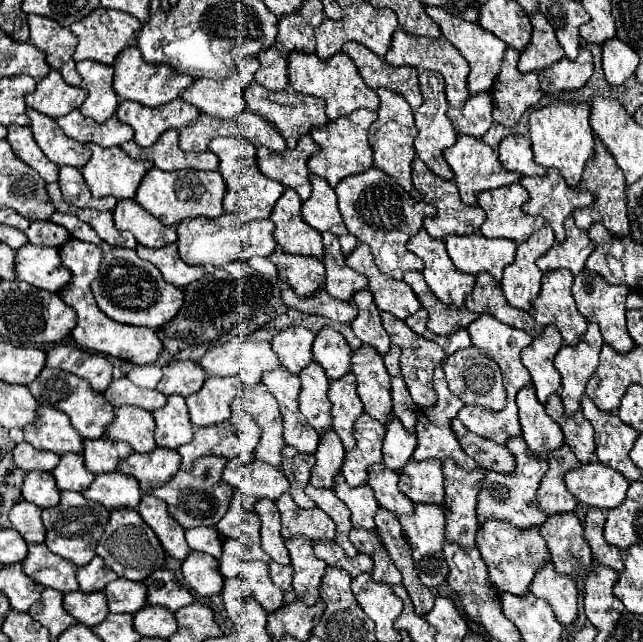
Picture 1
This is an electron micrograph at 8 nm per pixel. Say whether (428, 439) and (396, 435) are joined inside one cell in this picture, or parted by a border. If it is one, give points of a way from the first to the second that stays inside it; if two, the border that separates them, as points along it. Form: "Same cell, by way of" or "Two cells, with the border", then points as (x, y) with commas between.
Two cells, with the border (412, 460), (413, 453), (415, 452), (415, 449), (418, 445), (418, 439), (416, 433), (414, 432)

